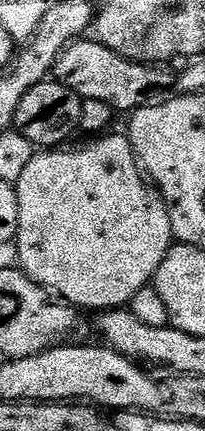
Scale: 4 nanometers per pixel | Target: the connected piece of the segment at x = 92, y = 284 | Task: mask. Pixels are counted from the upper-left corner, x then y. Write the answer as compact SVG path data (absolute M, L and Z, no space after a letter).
M103 134L75 151L39 150L16 184L20 205L17 266L38 286L64 297L73 307L87 307L93 313L125 308L140 289L151 286L160 261L175 242L166 202L144 178L129 138L112 134Z

